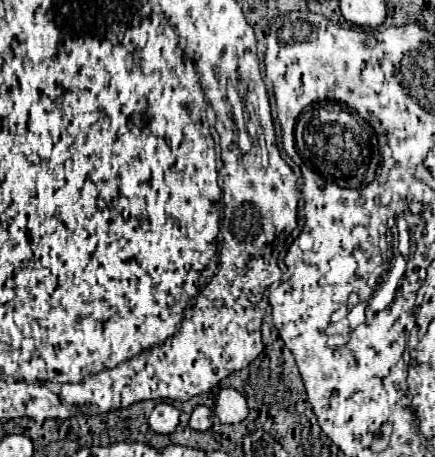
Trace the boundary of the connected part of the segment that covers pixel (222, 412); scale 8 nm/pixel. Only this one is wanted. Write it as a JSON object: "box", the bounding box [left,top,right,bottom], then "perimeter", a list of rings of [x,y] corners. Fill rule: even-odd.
{"box":[214,387,248,423],"perimeter":[[[230,387],[230,389],[220,391],[214,411],[220,423],[240,423],[248,415],[248,405],[246,405],[244,395]]]}

